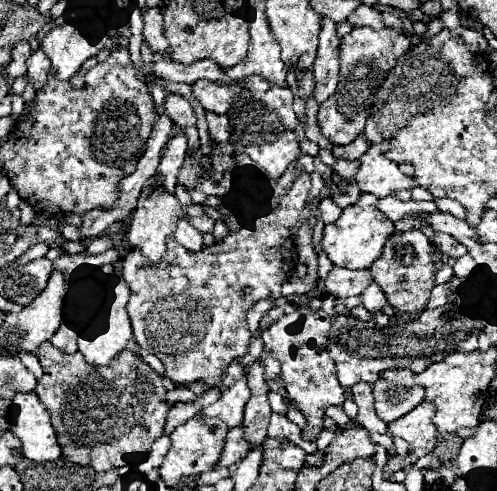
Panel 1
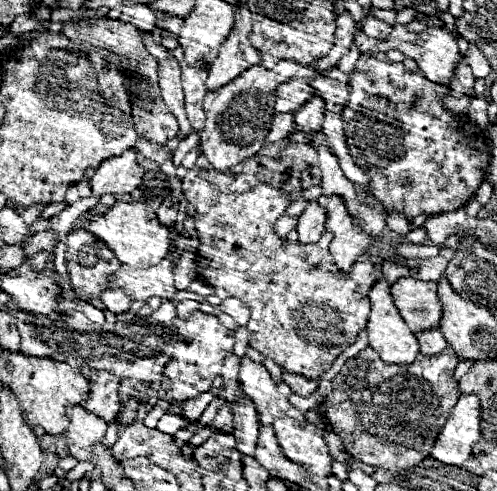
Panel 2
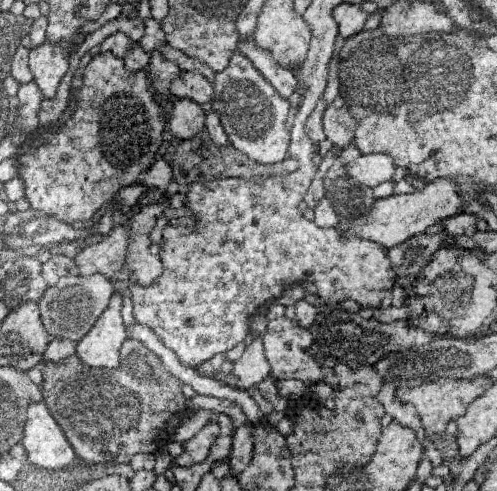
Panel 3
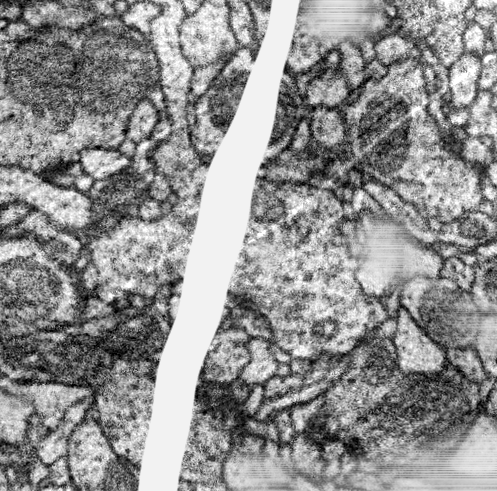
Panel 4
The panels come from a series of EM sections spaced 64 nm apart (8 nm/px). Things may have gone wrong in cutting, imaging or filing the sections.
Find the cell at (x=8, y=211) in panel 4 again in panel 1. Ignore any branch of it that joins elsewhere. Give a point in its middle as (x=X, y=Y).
(x=489, y=231)

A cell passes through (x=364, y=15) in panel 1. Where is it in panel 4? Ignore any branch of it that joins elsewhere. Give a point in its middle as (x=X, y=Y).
(x=140, y=15)

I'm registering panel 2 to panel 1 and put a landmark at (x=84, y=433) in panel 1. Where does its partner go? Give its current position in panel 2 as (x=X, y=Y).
(x=412, y=433)

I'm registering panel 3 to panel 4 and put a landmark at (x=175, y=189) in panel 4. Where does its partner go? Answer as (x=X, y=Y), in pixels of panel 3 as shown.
(x=299, y=195)

